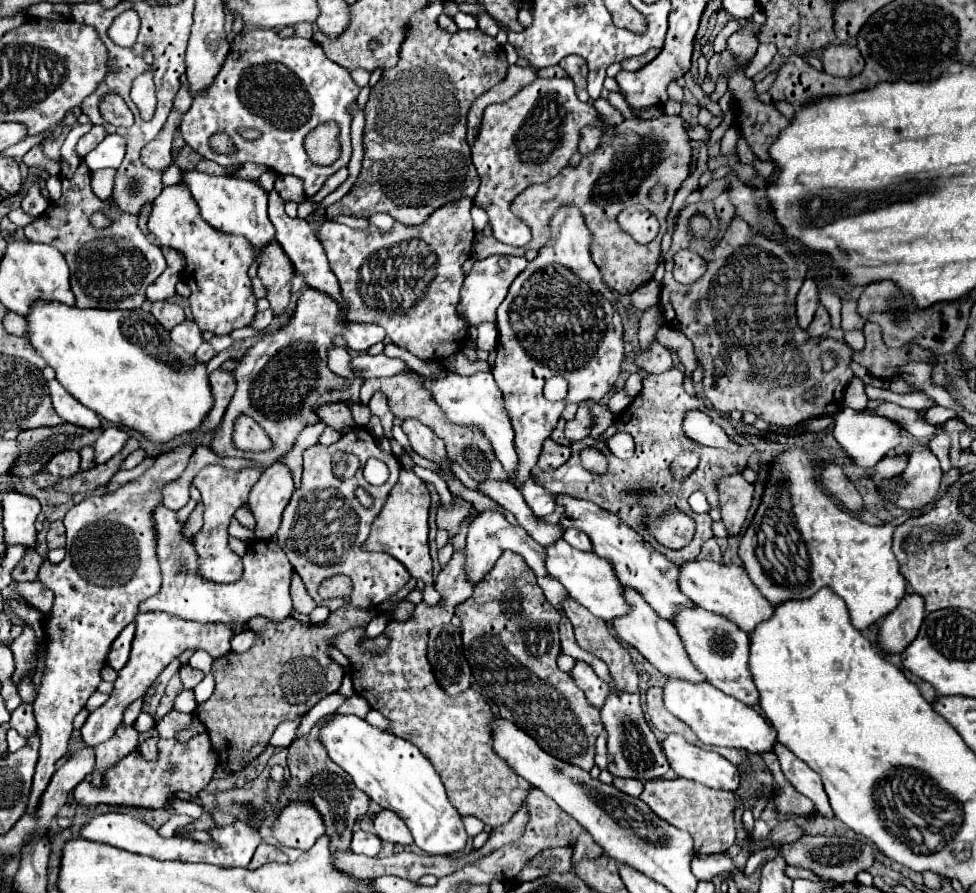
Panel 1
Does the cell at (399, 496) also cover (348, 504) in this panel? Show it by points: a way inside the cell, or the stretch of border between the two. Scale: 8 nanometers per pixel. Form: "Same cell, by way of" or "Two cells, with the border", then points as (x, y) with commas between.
Two cells, with the border (401, 468), (397, 483), (389, 492), (381, 511), (373, 520), (369, 537), (362, 545), (362, 549), (390, 554), (405, 566), (411, 575)

